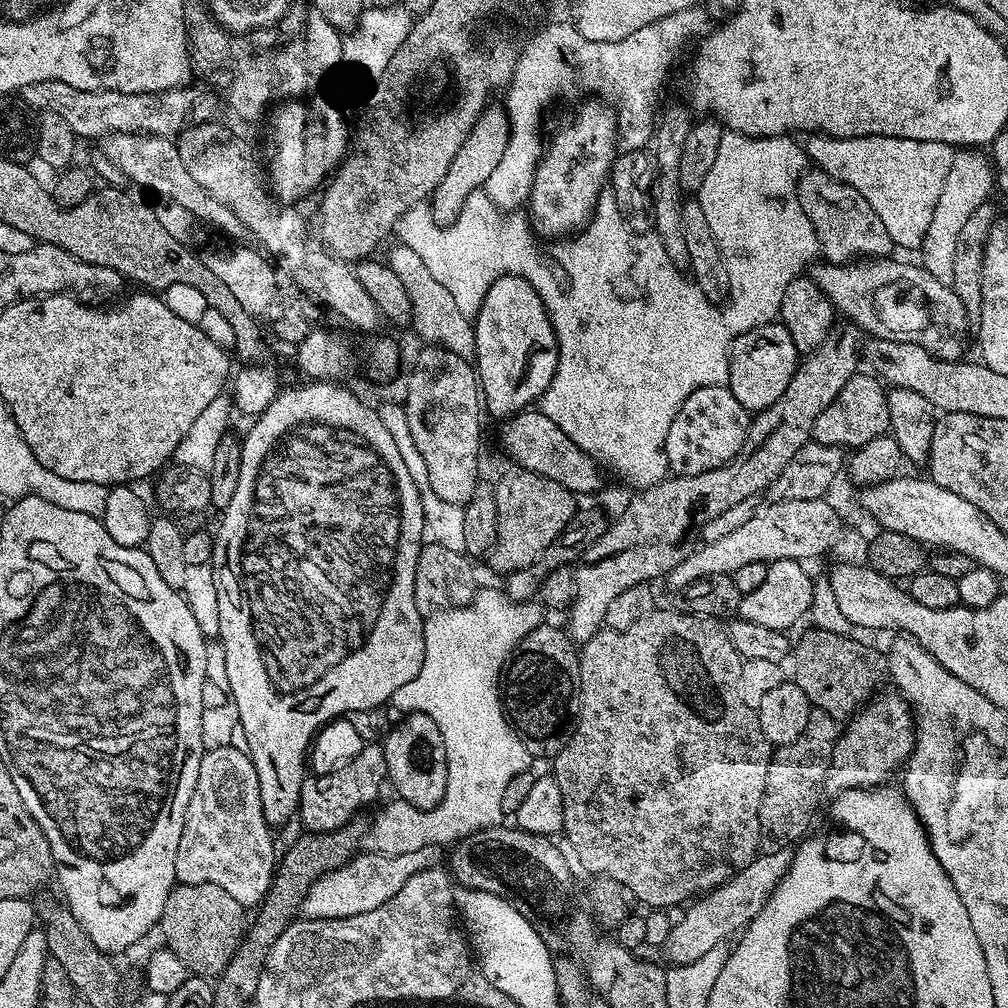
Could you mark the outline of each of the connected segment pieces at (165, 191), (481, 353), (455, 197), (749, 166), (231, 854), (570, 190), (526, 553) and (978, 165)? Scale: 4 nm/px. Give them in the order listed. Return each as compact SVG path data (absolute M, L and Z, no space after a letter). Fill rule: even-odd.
M111 132L109 136L101 136L98 141L100 147L99 155L103 159L110 161L121 174L125 181L133 180L140 188L149 188L152 192L157 192L159 199L169 200L184 206L186 210L197 220L209 220L212 224L217 224L228 236L245 235L244 223L218 198L211 196L182 166L182 158L178 154L175 143L166 136L150 136L143 132Z
M503 276L498 278L486 290L482 306L474 318L476 325L476 354L474 367L480 377L480 390L486 412L492 416L511 418L535 405L544 391L550 386L560 362L560 343L552 325L550 314L534 286L521 276Z
M490 104L487 106L479 116L478 122L471 128L471 132L467 135L461 149L458 150L458 154L454 156L454 161L450 164L446 177L430 197L430 207L436 224L452 225L457 220L458 214L461 213L466 198L472 192L479 191L484 185L487 185L491 171L498 166L502 155L505 154L510 132L507 109L503 105Z
M725 131L722 138L722 146L718 146L718 158L714 158L714 166L710 169L712 176L706 174L708 184L702 182L698 193L698 199L704 206L706 222L710 222L710 230L714 230L714 238L724 236L736 226L754 226L748 228L750 242L762 244L760 248L766 248L776 254L776 304L782 306L782 294L786 294L786 286L805 271L806 266L821 255L820 240L816 236L816 227L806 218L806 214L800 205L799 194L796 185L800 177L806 171L806 152L801 141L786 136L747 136L741 132Z
M227 744L205 751L198 766L198 782L186 810L178 854L174 854L174 870L179 883L222 886L222 890L226 890L226 894L230 894L234 902L241 904L245 910L252 910L264 899L272 884L278 863L278 848L276 852L272 845L273 829L266 822L262 810L262 794L254 762L243 747L236 747Z
M603 99L585 100L588 101L577 106L576 113L561 126L560 132L554 133L549 140L547 137L540 164L536 167L526 212L537 237L568 238L587 228L618 159L615 110Z
M508 466L494 487L498 510L498 534L492 547L492 568L501 574L529 568L540 555L559 541L560 535L578 516L578 500L558 482L542 478L525 468ZM577 503L577 504L576 504Z
M974 148L954 151L950 174L946 174L946 186L942 186L942 194L938 194L938 206L934 206L934 218L930 218L932 228L926 230L926 238L922 245L922 267L934 274L934 278L951 281L962 226L966 226L966 218L970 218L970 214L974 214L978 206L989 203L991 196L988 195L991 192L994 192L994 168L989 157L983 151Z

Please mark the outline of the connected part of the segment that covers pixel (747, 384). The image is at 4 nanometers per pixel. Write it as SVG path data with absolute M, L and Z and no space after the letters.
M760 324L746 330L746 334L742 334L734 342L731 374L726 387L750 414L761 412L774 406L774 402L778 402L778 398L786 394L786 386L790 386L790 378L794 378L796 365L801 359L802 353L784 324Z

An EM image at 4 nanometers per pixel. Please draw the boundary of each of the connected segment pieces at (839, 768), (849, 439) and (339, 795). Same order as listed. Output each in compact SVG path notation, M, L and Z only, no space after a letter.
M891 691L869 700L847 721L842 735L836 740L834 754L826 770L825 797L841 796L851 788L871 790L887 785L891 781L888 779L907 765L912 747L916 745L916 729L907 699L899 691Z
M867 375L852 376L838 398L834 398L834 402L830 402L830 406L818 414L818 422L814 422L812 431L813 441L828 447L855 450L889 431L890 410L885 385L875 375Z
M365 743L358 758L345 760L343 764L333 767L330 772L309 775L302 782L298 820L304 823L303 831L333 832L342 825L350 823L367 804L372 804L386 788L388 771L386 754L379 743Z

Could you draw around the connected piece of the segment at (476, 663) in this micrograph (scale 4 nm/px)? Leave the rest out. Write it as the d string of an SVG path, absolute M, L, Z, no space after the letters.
M499 587L484 588L477 591L471 604L463 608L445 608L431 613L424 622L424 661L422 670L406 686L402 686L392 695L391 707L396 707L400 714L421 712L430 714L438 730L442 730L442 742L446 746L446 794L442 802L433 808L417 811L411 820L404 816L400 820L399 803L388 804L376 816L376 821L365 831L362 841L363 851L381 852L382 854L410 854L410 850L422 850L422 846L455 845L463 836L481 832L487 828L495 828L505 819L502 810L502 793L506 790L510 778L529 771L533 767L534 758L520 741L520 736L508 723L504 715L502 699L502 673L512 658L522 638L530 634L530 630L540 627L545 619L545 609L536 602L511 600Z

